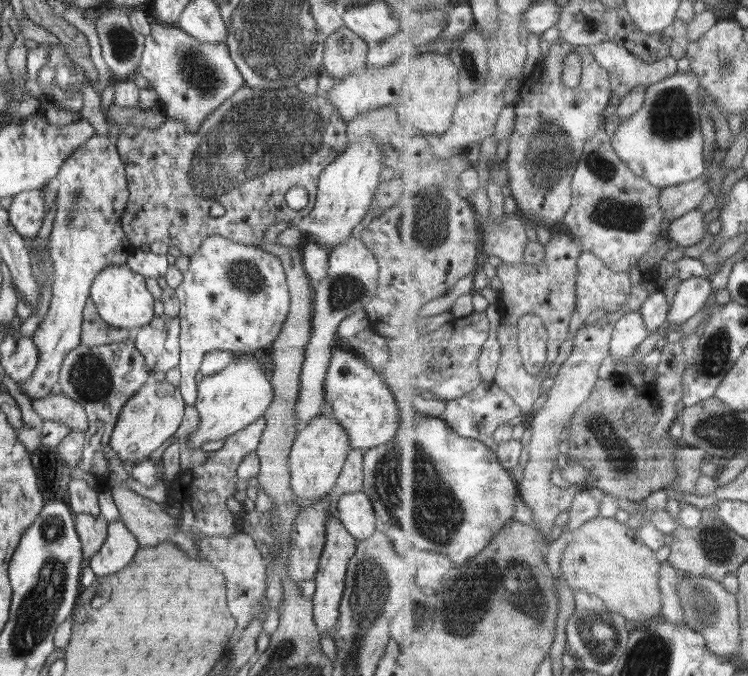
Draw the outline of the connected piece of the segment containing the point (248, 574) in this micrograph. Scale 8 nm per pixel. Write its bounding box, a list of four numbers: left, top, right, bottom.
[198,532,266,629]

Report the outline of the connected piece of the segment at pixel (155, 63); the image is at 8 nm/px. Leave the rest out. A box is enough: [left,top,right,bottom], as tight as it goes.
[137,7,246,133]

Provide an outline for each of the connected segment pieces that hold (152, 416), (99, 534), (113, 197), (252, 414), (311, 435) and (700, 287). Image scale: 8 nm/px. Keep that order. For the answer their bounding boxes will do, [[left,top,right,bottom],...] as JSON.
[[109,379,186,465],[75,514,107,559],[20,135,138,399],[187,352,272,449],[288,414,350,500],[666,276,716,329]]

